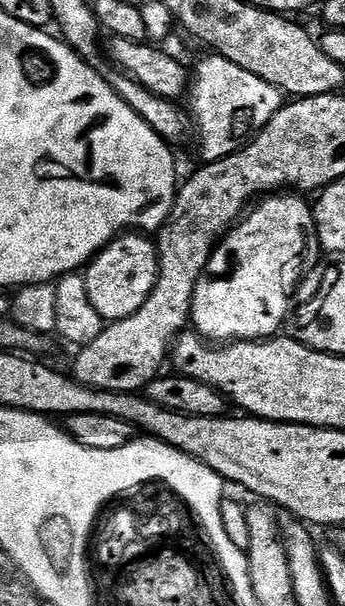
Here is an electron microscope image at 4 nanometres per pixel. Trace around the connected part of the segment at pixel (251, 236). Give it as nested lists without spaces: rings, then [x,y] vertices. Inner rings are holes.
[[[291,192],[264,197],[258,203],[259,210],[252,209],[215,247],[193,292],[190,325],[194,333],[219,344],[230,344],[236,340],[274,338],[284,329],[293,305],[293,291],[305,270],[303,258],[320,253],[315,236],[315,212],[312,203],[303,198],[306,197]]]

